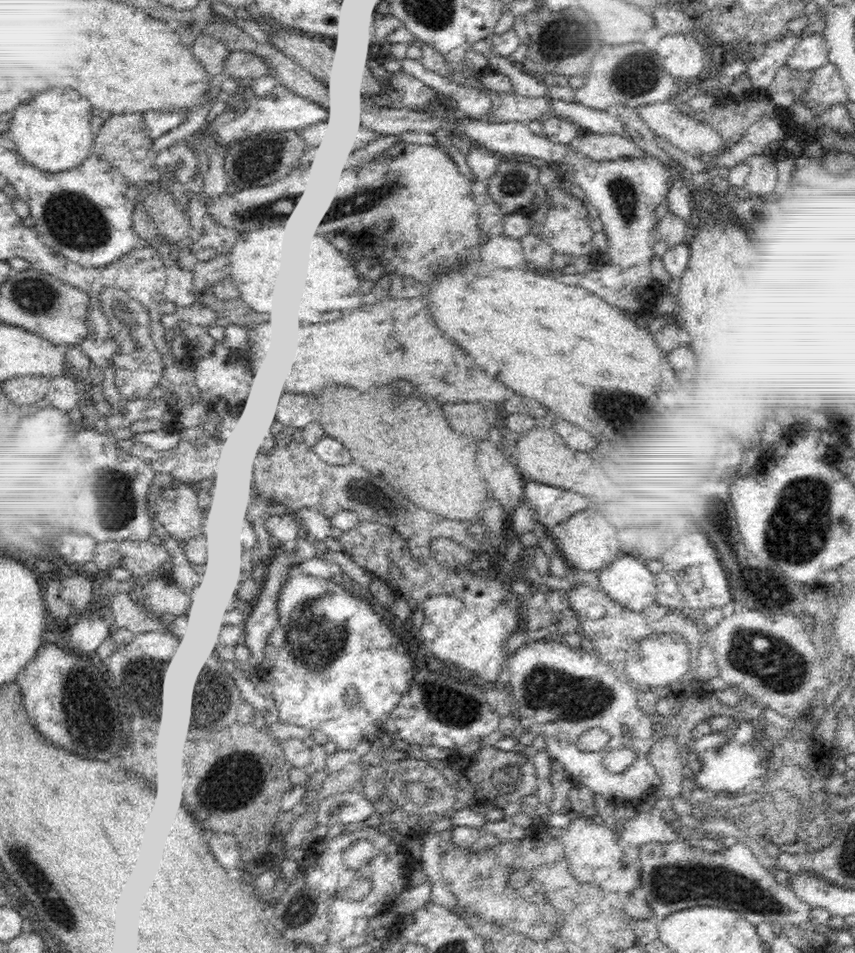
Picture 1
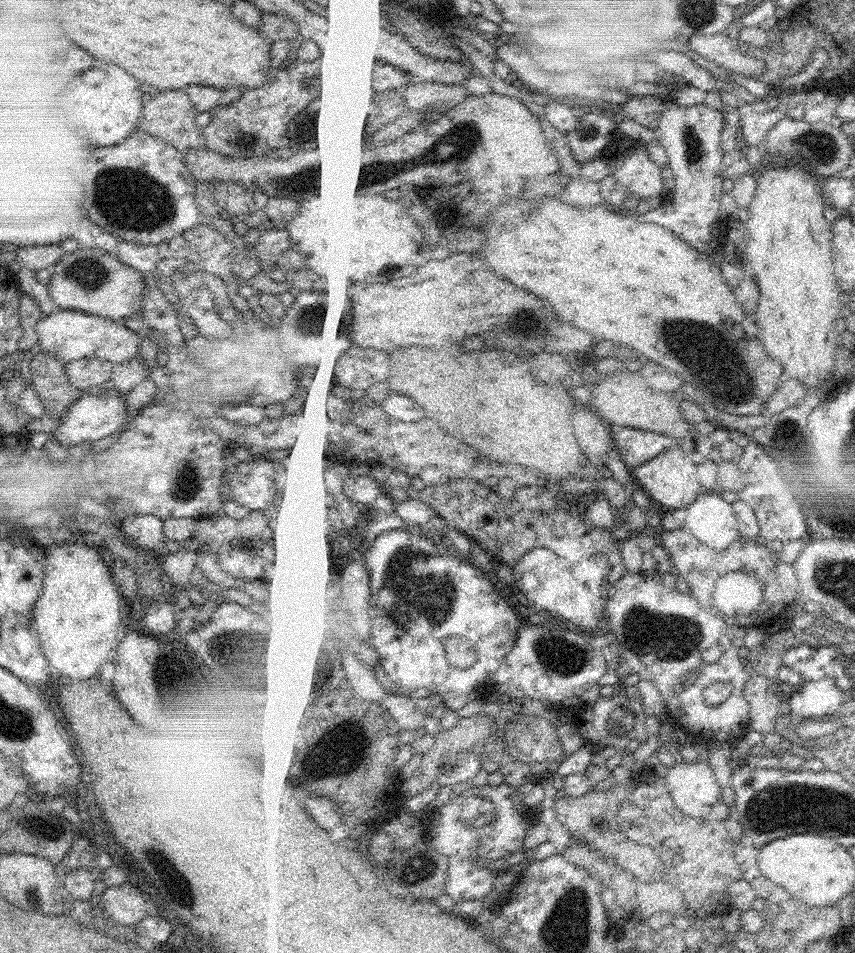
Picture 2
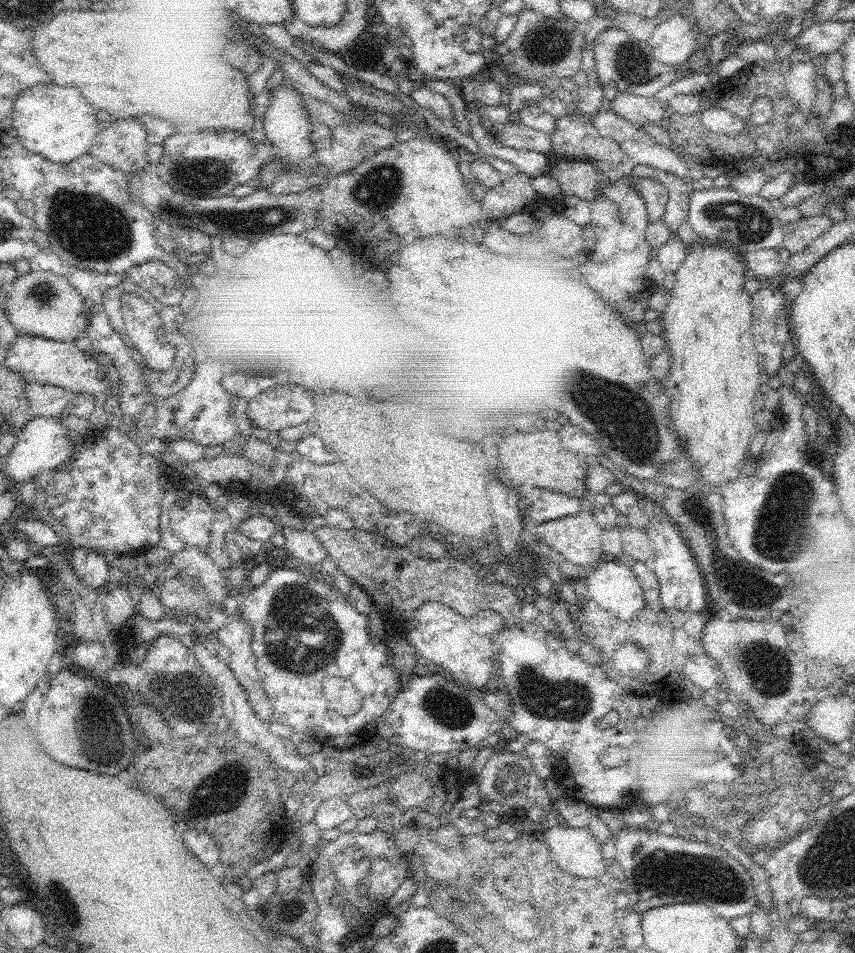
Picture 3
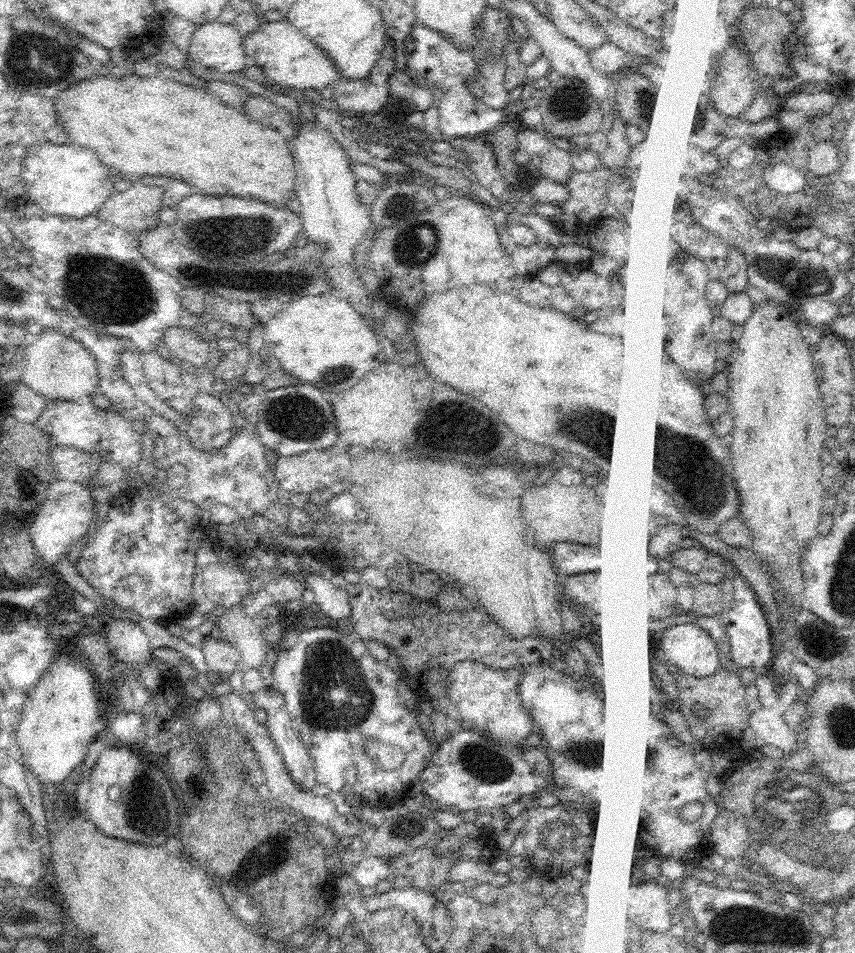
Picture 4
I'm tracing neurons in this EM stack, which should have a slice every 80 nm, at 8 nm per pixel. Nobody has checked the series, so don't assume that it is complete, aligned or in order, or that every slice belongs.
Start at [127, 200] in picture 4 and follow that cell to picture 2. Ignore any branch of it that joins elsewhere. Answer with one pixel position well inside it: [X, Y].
[170, 115]

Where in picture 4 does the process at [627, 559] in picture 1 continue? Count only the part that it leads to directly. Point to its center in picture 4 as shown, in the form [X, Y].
[688, 647]

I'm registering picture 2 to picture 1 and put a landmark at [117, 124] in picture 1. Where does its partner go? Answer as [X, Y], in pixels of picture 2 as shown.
[169, 99]

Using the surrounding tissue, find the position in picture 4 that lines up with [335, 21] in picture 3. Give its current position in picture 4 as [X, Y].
[366, 80]

